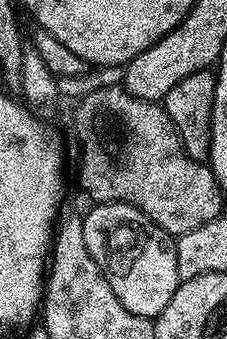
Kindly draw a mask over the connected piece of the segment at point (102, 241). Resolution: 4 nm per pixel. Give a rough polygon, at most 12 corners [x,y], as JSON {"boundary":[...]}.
{"boundary":[[130,205],[81,223],[127,311],[156,319],[179,284],[174,238]]}

